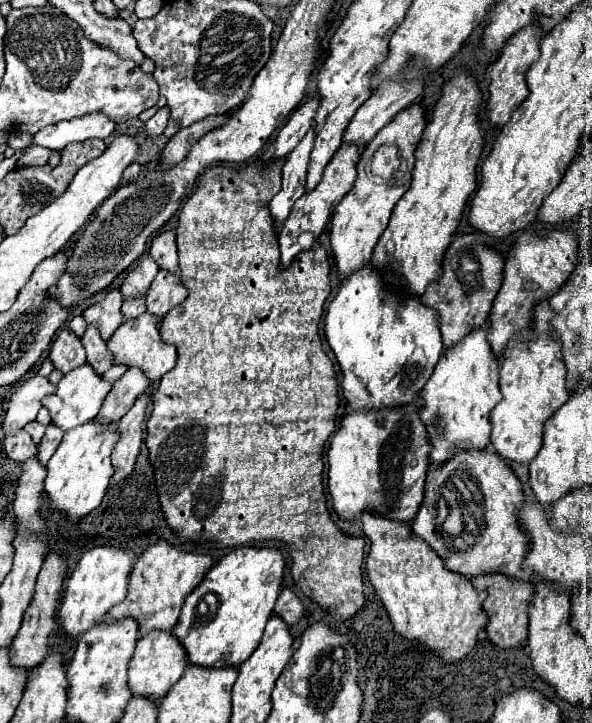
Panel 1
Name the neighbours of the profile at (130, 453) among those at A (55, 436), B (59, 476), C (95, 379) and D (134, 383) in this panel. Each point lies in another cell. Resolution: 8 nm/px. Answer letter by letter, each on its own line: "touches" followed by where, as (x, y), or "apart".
A: apart
B: touches (112, 452)
C: apart
D: touches (132, 405)

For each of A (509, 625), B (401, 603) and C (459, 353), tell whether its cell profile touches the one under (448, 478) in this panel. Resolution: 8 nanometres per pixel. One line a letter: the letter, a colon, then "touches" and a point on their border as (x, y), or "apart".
A: touches (500, 573)
B: touches (438, 554)
C: touches (458, 452)

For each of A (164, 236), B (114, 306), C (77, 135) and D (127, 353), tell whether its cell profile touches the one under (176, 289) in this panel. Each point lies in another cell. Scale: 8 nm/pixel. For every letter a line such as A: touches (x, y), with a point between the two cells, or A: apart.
A: touches (168, 270)
B: apart
C: apart
D: touches (153, 314)

